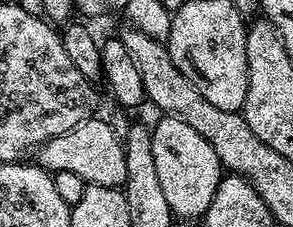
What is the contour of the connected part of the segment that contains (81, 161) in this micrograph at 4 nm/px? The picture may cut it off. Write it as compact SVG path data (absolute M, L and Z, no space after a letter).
M97 119L85 120L67 134L59 134L46 144L42 144L35 152L37 167L45 169L50 174L59 170L79 174L79 178L83 178L86 185L121 188L127 178L124 143L117 137L117 128L108 119L105 119L106 121Z

